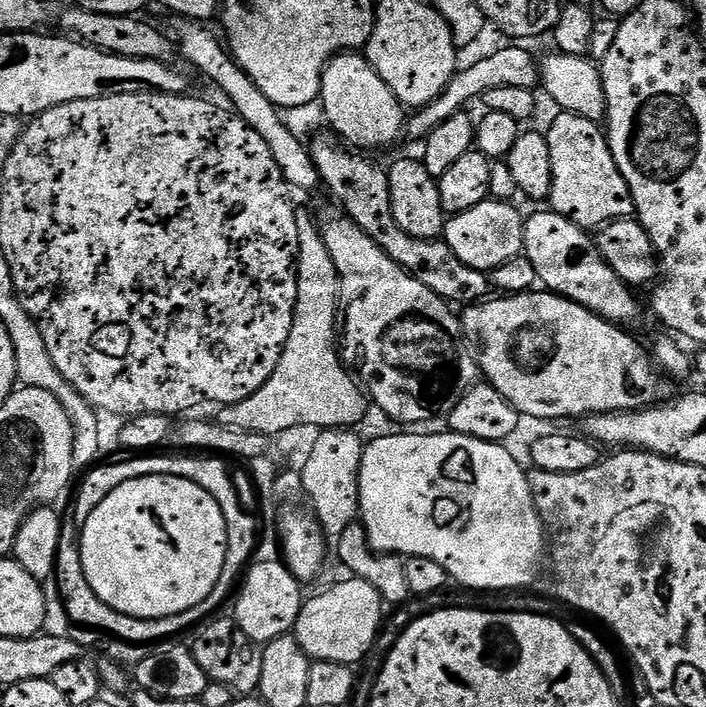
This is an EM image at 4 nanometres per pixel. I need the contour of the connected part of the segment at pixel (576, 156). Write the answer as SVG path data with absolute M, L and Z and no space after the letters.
M561 111L546 128L552 159L551 211L570 218L585 230L596 230L611 220L631 217L634 212L632 195L626 178L618 170L608 145L607 135L595 120Z

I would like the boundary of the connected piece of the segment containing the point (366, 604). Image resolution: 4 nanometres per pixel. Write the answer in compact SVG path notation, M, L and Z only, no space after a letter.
M357 576L305 599L300 608L294 635L307 655L317 660L338 661L356 665L367 654L382 622L384 603L381 594L368 582Z

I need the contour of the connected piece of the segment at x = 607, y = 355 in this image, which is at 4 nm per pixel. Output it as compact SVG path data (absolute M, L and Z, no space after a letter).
M529 290L519 294L504 294L499 298L501 300L488 298L483 302L473 302L463 309L464 334L468 337L468 342L476 353L483 379L491 384L494 390L498 390L502 399L509 400L516 407L516 411L525 417L533 416L536 420L560 420L563 416L587 418L593 412L627 412L655 405L669 395L669 393L667 394L668 384L666 382L668 380L662 375L661 369L658 367L656 360L650 355L649 349L647 347L644 349L634 337L627 336L624 333L627 331L623 327L605 320L603 316L596 315L589 308L575 304L573 300L567 300L564 296L557 296L556 293L547 290Z

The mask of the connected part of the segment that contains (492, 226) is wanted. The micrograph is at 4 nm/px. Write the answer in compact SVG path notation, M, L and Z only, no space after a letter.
M489 198L470 210L455 213L445 223L442 233L444 243L454 250L454 254L458 254L462 262L466 262L466 266L485 274L491 273L492 269L502 266L502 262L510 262L510 258L524 251L525 217L520 216L519 210L512 206L503 200Z

